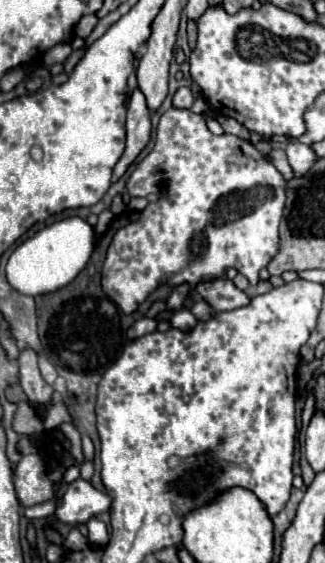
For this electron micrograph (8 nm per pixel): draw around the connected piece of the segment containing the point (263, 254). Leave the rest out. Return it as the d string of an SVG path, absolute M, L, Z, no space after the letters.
M171 107L163 113L157 127L155 147L131 173L127 193L131 197L147 197L155 193L157 201L141 211L139 221L121 227L115 233L107 251L109 257L105 257L103 263L101 287L123 313L133 313L159 285L177 287L187 283L191 293L195 293L199 283L223 279L227 267L241 267L241 273L249 283L257 285L257 267L267 267L279 253L279 223L285 207L285 181L281 173L249 141L227 133L213 135L207 129L205 119L189 109Z

